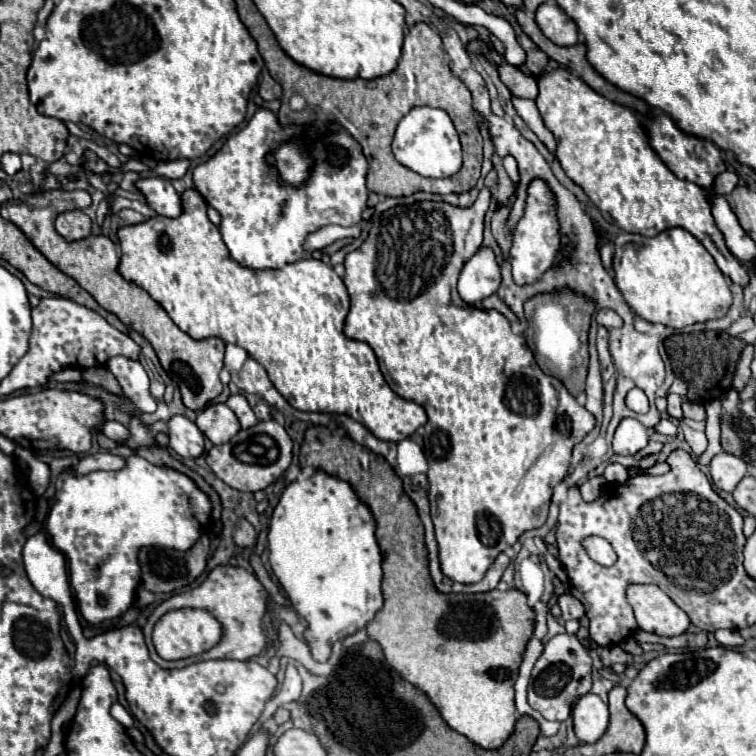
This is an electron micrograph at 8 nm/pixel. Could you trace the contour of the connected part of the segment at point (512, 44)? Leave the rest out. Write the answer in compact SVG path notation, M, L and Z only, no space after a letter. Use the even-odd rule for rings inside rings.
M515 38L505 40L505 58L513 66L521 66L525 62L525 50L517 44Z

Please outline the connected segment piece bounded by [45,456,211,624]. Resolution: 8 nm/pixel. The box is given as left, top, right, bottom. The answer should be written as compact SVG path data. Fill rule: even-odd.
M131 456L127 466L117 472L91 472L79 476L63 470L55 480L55 488L57 502L50 508L45 528L52 545L67 558L69 580L75 590L79 610L91 624L113 620L133 606L141 578L141 570L137 566L137 550L141 546L189 550L199 540L211 512L209 498L193 484L193 480L175 470L153 466L141 456ZM97 594L107 598L107 606L99 606Z

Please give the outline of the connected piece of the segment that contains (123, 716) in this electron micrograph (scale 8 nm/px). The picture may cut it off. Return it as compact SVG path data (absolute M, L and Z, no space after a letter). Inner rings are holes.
M115 702L115 704L111 706L111 716L113 716L119 724L123 724L125 728L131 728L131 726L133 726L133 716L131 716L119 702Z

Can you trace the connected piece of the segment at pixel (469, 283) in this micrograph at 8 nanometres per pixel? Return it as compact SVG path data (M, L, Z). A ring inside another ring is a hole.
M481 246L463 266L459 276L459 296L467 304L479 304L483 298L497 292L501 282L501 266L489 246Z

